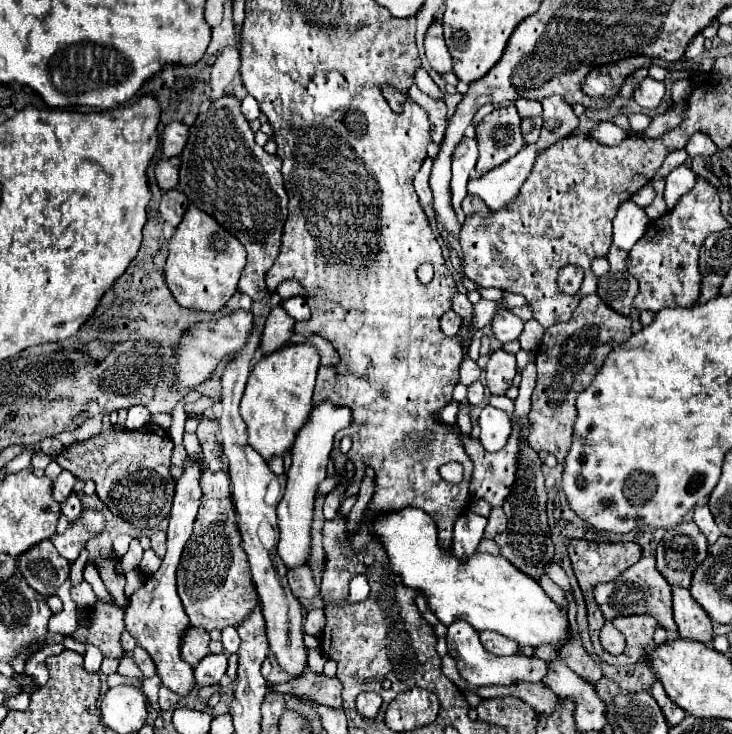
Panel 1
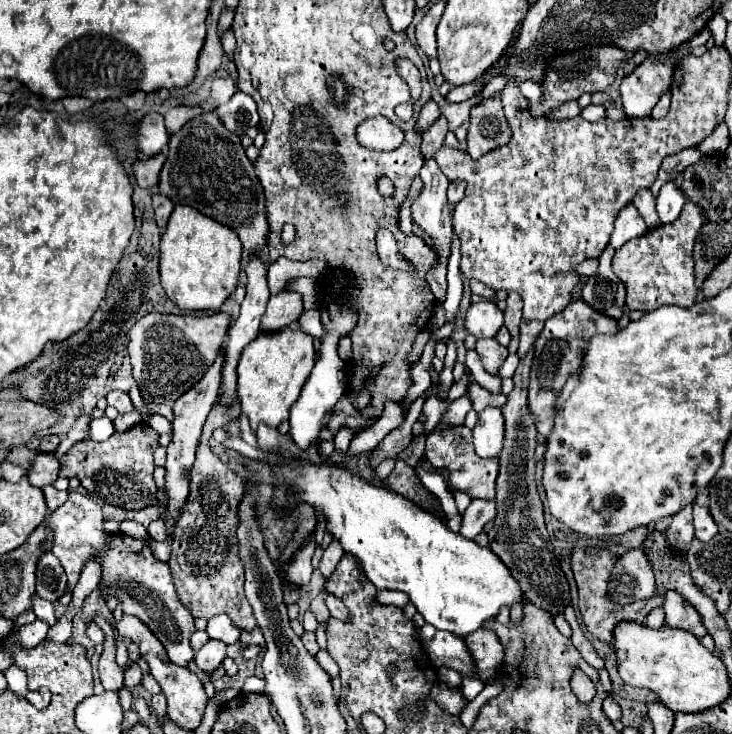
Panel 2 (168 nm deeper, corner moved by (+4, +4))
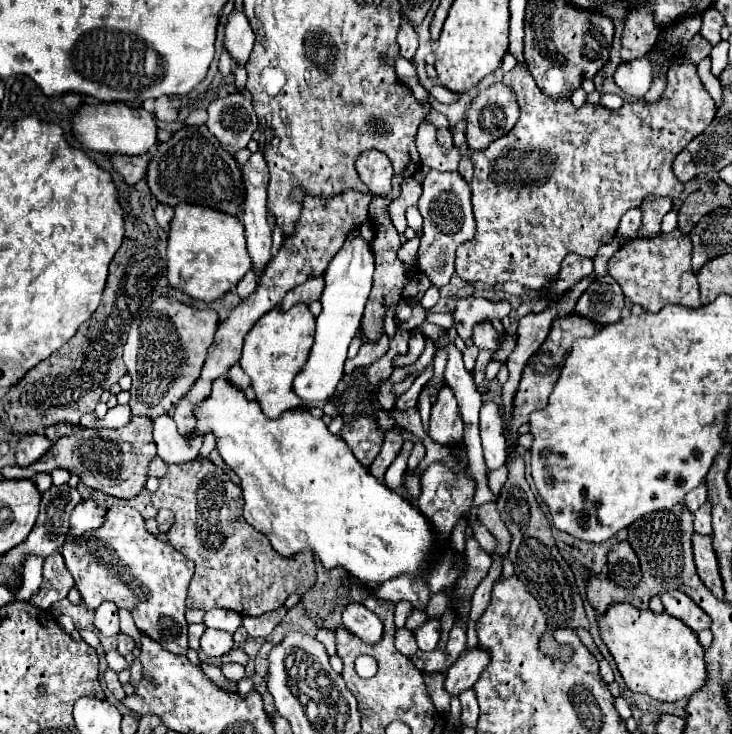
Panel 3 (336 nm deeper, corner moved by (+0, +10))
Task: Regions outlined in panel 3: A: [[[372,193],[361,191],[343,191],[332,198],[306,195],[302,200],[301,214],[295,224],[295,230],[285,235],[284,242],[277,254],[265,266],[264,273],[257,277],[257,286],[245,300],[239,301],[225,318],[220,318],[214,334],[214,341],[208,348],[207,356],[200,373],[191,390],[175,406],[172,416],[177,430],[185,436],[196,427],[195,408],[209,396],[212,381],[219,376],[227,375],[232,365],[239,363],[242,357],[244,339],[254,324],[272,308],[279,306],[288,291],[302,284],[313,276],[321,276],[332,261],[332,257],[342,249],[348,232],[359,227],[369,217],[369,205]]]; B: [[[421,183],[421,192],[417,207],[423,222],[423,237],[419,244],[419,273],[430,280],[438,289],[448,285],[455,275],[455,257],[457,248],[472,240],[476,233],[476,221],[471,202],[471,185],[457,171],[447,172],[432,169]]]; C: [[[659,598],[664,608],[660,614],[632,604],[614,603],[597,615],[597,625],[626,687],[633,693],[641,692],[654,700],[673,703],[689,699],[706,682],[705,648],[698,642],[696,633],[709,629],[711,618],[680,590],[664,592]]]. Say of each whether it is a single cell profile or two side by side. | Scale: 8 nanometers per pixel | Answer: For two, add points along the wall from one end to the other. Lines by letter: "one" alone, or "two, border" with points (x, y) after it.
A: one
B: one
C: two, border (664, 611), (683, 621), (695, 633)

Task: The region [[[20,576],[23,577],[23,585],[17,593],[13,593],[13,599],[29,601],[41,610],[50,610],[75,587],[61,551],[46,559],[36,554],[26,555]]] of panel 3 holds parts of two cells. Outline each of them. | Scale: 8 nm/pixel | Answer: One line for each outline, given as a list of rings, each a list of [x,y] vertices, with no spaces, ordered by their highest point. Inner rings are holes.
[[[61,551],[54,552],[44,559],[42,583],[39,586],[29,602],[41,610],[50,610],[56,602],[66,598],[68,592],[75,587]]]
[[[28,554],[24,557],[21,577],[23,585],[17,593],[13,593],[13,599],[20,601],[30,601],[33,594],[40,588],[42,583],[42,570],[44,559],[36,554]]]

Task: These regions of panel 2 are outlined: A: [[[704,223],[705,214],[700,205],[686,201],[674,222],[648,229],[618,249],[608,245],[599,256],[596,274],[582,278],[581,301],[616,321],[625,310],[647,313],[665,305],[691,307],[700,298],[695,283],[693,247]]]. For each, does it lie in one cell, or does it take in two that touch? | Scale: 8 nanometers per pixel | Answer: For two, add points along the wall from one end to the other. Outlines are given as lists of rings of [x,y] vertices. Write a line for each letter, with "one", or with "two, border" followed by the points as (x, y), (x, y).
A: two, border (615, 249), (611, 260), (611, 268), (613, 273), (625, 285), (624, 306), (626, 309)

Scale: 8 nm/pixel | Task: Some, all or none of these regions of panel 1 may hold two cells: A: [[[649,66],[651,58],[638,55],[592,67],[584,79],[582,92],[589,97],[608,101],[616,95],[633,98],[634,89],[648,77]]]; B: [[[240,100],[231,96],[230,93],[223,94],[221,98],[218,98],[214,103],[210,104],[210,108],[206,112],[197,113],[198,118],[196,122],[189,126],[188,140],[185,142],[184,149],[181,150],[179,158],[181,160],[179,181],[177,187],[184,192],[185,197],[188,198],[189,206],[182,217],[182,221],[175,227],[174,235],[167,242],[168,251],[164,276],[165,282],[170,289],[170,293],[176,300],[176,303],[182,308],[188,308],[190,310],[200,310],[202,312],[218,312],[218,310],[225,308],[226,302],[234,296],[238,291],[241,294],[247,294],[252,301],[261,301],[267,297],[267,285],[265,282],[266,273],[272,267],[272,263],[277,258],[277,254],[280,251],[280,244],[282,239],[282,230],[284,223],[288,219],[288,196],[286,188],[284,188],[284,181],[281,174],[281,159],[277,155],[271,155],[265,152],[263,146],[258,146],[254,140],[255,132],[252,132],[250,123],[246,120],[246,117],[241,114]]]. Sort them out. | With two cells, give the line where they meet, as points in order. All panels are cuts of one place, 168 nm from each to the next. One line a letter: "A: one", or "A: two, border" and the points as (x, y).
A: two, border (647, 68), (640, 67), (631, 73), (622, 82), (619, 94)
B: two, border (189, 203), (211, 215), (243, 246), (246, 261), (239, 275), (237, 290)

